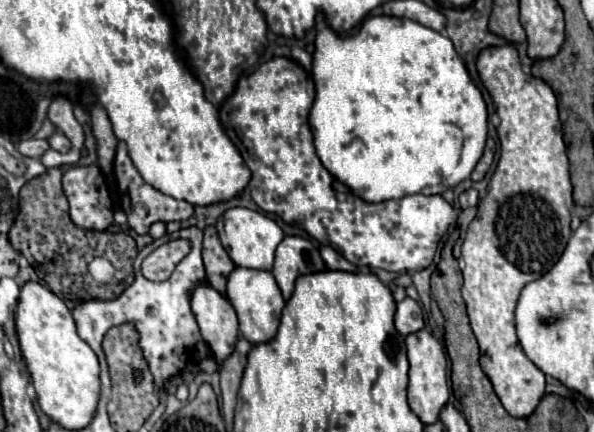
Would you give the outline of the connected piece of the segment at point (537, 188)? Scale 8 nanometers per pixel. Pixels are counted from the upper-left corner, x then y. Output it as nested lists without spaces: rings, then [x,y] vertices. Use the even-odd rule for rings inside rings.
[[[513,44],[491,46],[479,52],[477,70],[481,82],[489,90],[493,102],[497,104],[497,114],[501,124],[497,128],[501,142],[499,164],[489,180],[485,198],[479,200],[479,212],[471,222],[465,242],[463,242],[463,300],[467,304],[470,325],[481,348],[481,368],[489,376],[495,394],[499,396],[503,408],[515,416],[529,416],[541,396],[545,394],[545,374],[525,356],[517,334],[515,334],[515,306],[519,292],[525,284],[541,278],[551,270],[551,266],[561,258],[567,240],[571,236],[571,182],[569,182],[569,160],[565,154],[565,144],[561,136],[561,120],[557,112],[557,96],[549,84],[541,78],[527,76],[521,70],[519,54]]]

